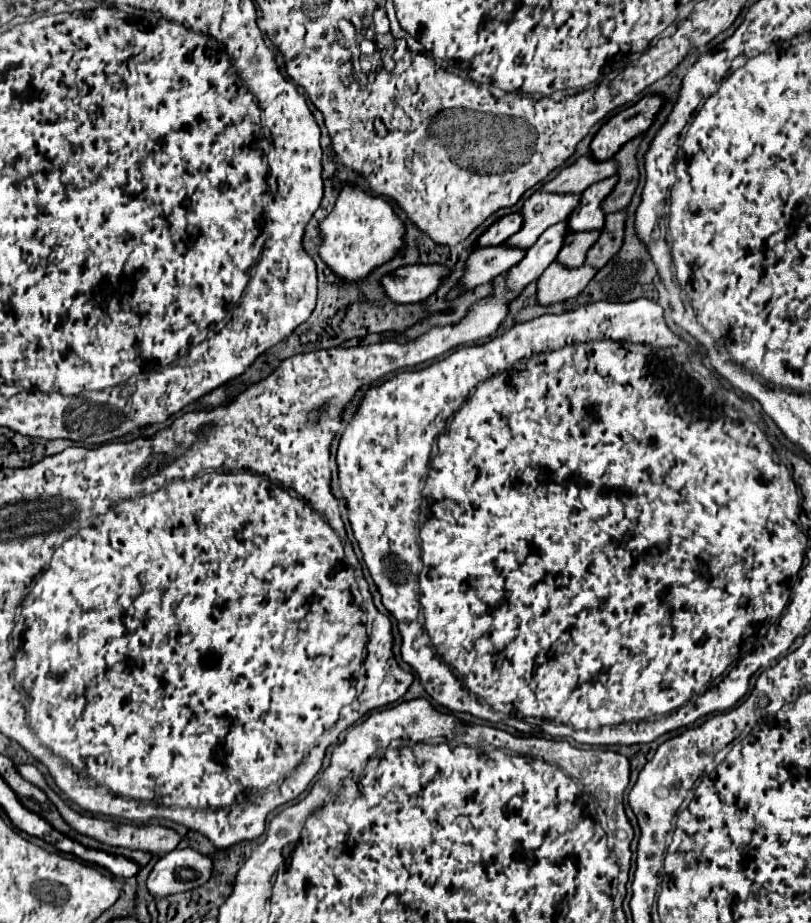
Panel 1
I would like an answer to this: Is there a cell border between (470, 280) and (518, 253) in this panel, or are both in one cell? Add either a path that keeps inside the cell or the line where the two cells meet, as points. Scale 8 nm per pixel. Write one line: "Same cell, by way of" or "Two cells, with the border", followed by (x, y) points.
Same cell, by way of (494, 270)

